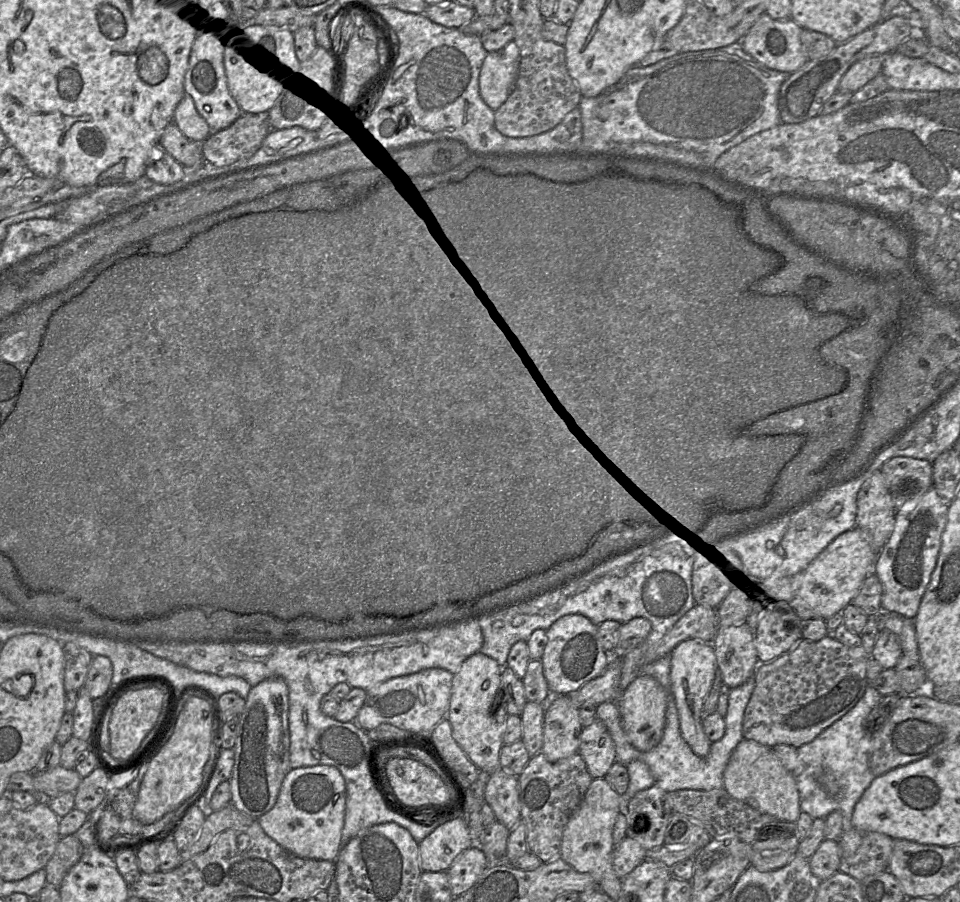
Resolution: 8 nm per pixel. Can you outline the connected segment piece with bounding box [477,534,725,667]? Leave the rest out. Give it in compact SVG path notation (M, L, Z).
M687 534L656 539L611 556L589 571L550 591L529 600L480 615L477 617L483 636L480 653L494 659L501 667L504 667L509 651L516 642L526 642L535 630L540 629L546 632L554 622L567 615L581 615L597 627L605 621L615 621L622 625L634 618L647 619L651 624L651 631L643 643L646 643L644 650L649 651L685 613L696 605L691 581L695 554L702 549L719 549L723 539L725 538L714 538L711 534Z

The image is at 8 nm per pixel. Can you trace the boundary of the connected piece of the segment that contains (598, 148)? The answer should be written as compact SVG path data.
M736 43L715 49L682 52L648 66L632 67L616 84L609 87L600 95L581 98L578 106L580 108L583 126L584 149L588 153L593 154L660 160L689 168L714 172L712 168L723 153L749 137L782 123L778 109L778 97L781 85L789 75L767 68L745 52L741 44Z

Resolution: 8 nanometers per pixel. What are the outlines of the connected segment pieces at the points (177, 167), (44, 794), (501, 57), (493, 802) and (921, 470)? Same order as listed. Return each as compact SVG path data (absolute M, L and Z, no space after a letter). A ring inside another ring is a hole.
M156 144L149 153L145 174L155 183L170 185L183 178L184 167L162 146Z
M60 765L44 771L33 772L34 786L39 800L50 800L66 792L75 792L82 777L75 769Z
M514 40L500 50L487 52L480 71L479 90L485 103L495 111L514 88L519 58L519 48Z
M502 768L488 775L484 801L509 831L521 821L518 779Z
M894 457L881 466L881 474L896 511L907 501L920 498L933 487L932 463L927 460L911 457Z

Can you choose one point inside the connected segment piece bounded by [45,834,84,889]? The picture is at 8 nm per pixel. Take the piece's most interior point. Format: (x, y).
(69, 849)

